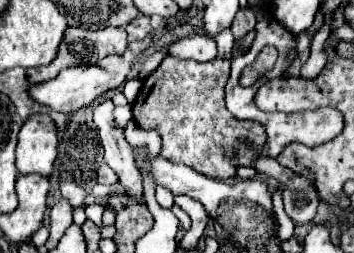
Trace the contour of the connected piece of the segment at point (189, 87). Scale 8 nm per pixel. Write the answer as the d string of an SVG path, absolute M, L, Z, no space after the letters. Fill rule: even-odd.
M167 56L159 68L143 80L143 86L133 104L133 118L139 126L157 128L163 138L161 156L173 162L191 166L193 170L209 176L227 180L235 176L237 166L253 166L255 156L261 152L267 134L257 122L237 120L225 108L225 84L229 80L227 60L215 58L211 62L179 60ZM239 138L247 138L255 148L245 146ZM223 146L235 146L235 160L223 158Z

